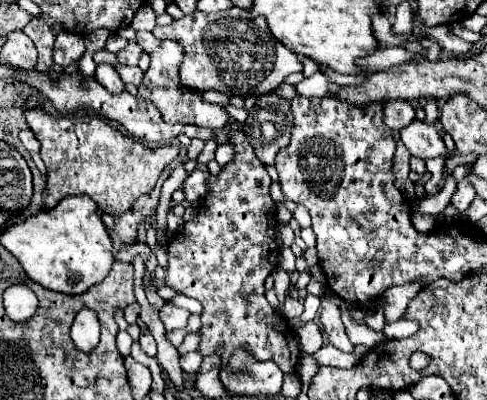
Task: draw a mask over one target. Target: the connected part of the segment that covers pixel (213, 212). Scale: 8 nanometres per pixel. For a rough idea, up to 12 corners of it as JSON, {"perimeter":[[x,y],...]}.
{"perimeter":[[234,161],[168,243],[166,285],[198,299],[200,353],[248,347],[284,373],[294,329],[264,297],[278,265],[272,179]]}

